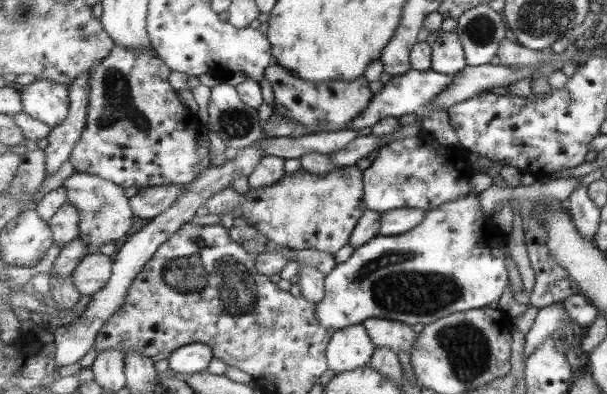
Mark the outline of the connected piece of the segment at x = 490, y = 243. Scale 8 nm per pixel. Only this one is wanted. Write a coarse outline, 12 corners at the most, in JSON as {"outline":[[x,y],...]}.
{"outline":[[481,192],[326,276],[319,319],[429,325],[511,283]]}

